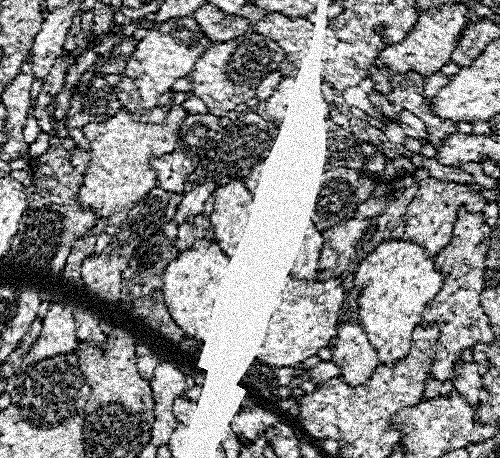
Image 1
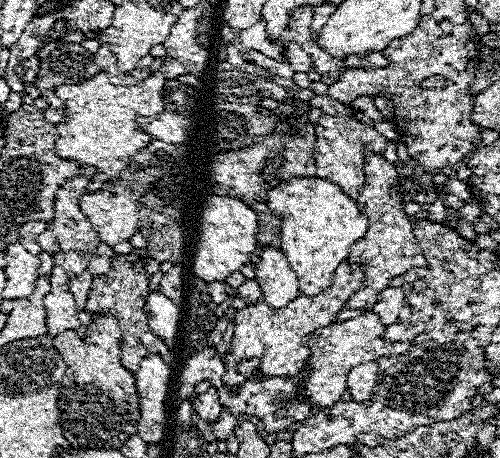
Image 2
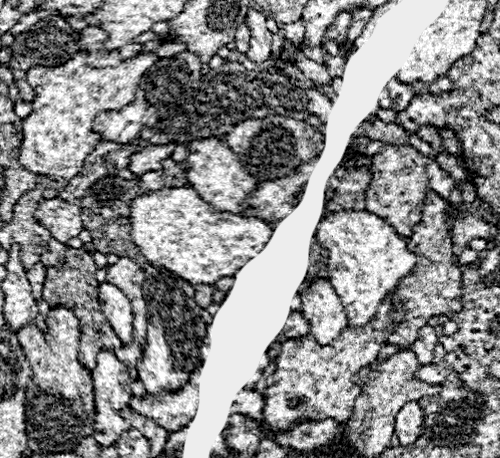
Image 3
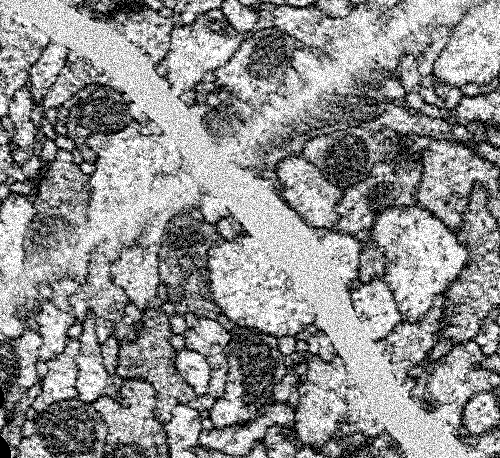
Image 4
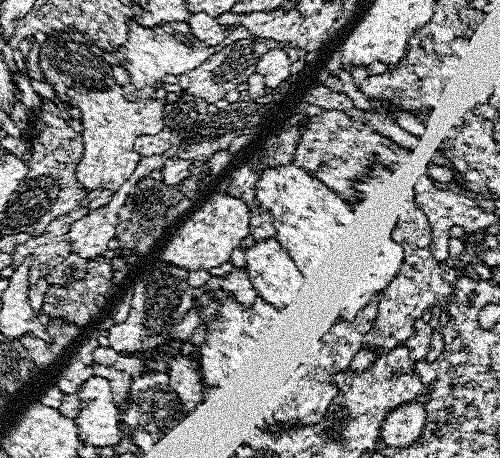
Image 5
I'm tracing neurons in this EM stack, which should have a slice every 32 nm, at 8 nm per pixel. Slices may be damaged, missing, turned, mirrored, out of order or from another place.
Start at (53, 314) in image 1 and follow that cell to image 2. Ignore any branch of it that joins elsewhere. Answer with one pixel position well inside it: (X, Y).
(28, 319)

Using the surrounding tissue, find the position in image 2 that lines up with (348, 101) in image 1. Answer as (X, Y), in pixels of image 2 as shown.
(245, 42)

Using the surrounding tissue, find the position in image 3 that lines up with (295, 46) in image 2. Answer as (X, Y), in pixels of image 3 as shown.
(334, 47)

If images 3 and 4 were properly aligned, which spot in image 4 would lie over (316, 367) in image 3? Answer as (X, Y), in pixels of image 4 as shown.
(344, 380)

